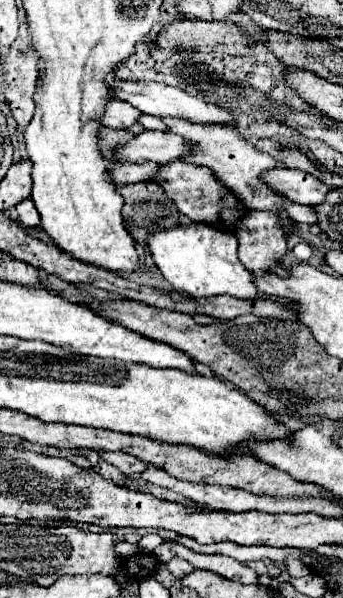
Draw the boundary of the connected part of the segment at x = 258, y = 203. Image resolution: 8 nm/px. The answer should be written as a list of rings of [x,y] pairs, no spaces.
[[[161,117],[161,121],[167,125],[167,131],[181,135],[185,139],[185,143],[193,147],[193,151],[189,155],[183,155],[181,161],[209,167],[217,175],[217,179],[225,187],[229,187],[229,191],[233,191],[233,195],[237,195],[237,199],[241,199],[241,203],[245,203],[247,209],[261,209],[261,211],[265,209],[265,211],[273,211],[273,213],[281,211],[279,205],[287,199],[283,195],[273,193],[259,179],[263,171],[267,171],[271,167],[281,167],[281,163],[277,163],[267,153],[257,151],[249,143],[245,143],[245,139],[241,139],[239,133],[231,127],[223,127],[219,123],[213,123],[213,125],[211,123],[189,123],[187,119],[169,119],[169,117]]]

